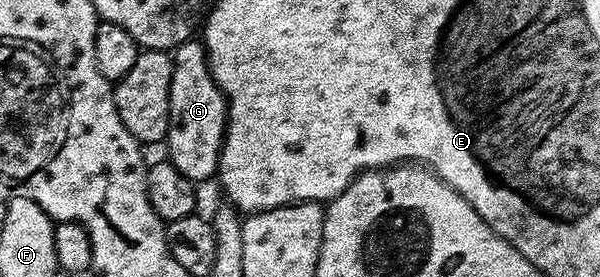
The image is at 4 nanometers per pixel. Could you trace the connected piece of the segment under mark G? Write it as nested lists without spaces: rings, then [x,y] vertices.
[[[202,41],[182,42],[173,51],[173,80],[169,88],[169,108],[171,119],[167,129],[165,147],[166,157],[171,165],[193,183],[202,184],[216,177],[219,169],[219,157],[223,151],[223,135],[227,133],[227,100],[219,85],[213,80],[211,70],[207,66],[207,49]]]

